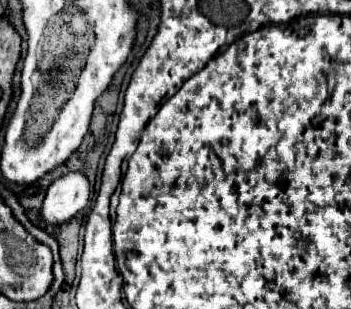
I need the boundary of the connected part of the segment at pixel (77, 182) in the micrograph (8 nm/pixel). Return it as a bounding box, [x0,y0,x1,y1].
[41,171,91,225]

